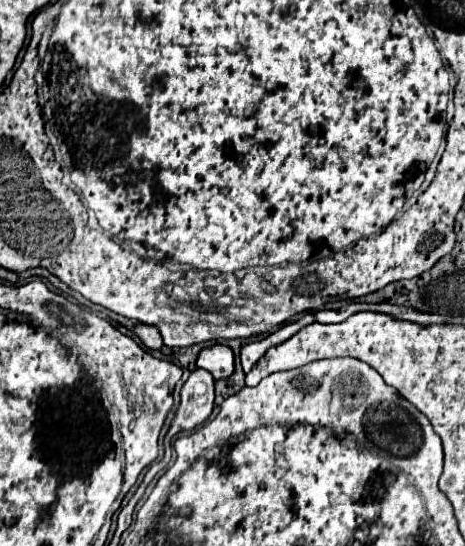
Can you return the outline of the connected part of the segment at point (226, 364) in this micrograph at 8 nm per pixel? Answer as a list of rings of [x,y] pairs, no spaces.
[[[227,345],[205,347],[197,357],[197,367],[207,369],[213,379],[227,379],[235,371],[235,355]]]

